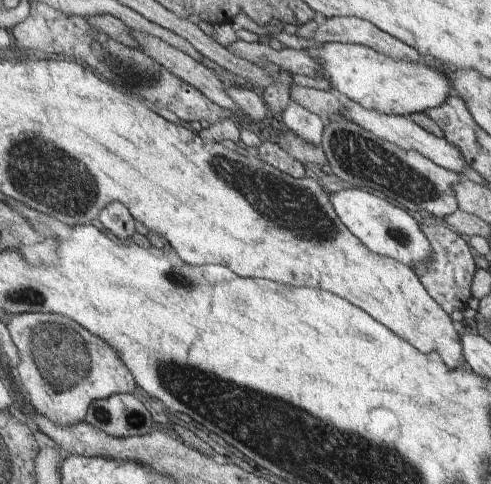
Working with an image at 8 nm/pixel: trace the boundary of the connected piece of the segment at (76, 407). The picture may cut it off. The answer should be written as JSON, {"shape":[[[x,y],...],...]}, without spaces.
{"shape":[[[50,313],[18,314],[10,316],[6,327],[18,348],[18,382],[31,406],[46,418],[50,418],[54,424],[74,426],[78,422],[83,422],[94,400],[106,399],[114,394],[132,393],[137,386],[136,378],[121,360],[121,354],[108,341],[95,336],[88,328],[83,328],[69,317],[54,316]]]}

